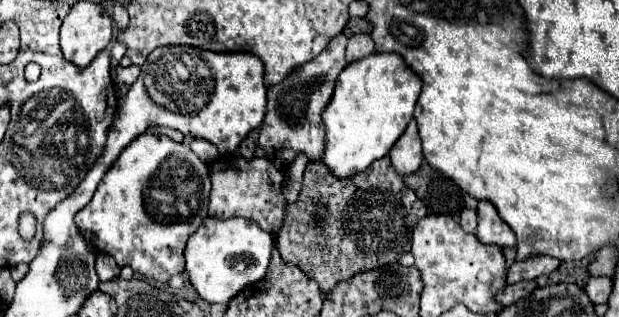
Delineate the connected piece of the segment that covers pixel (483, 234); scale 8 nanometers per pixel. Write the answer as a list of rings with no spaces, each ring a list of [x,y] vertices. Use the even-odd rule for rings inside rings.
[[[482,200],[478,204],[478,230],[476,230],[476,236],[484,244],[496,244],[500,248],[516,246],[516,234],[498,216],[496,206],[488,200]]]

